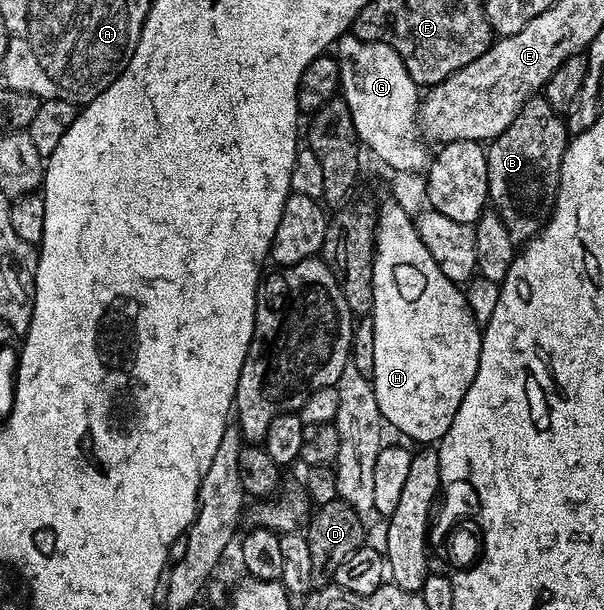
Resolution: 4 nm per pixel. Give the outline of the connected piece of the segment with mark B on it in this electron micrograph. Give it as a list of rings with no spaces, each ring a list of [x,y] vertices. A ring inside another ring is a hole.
[[[543,95],[525,102],[522,110],[487,145],[488,198],[491,207],[502,218],[514,242],[527,242],[537,236],[556,206],[560,171],[570,135],[565,117],[556,112]]]

